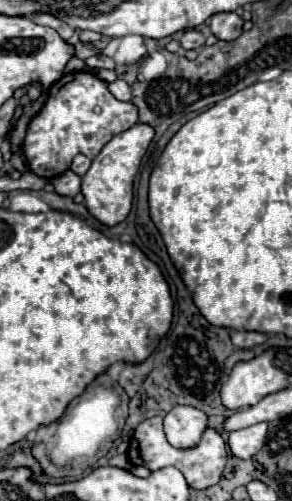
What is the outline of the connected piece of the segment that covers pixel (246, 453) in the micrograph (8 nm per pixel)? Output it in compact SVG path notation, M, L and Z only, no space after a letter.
M255 423L251 427L231 431L227 437L227 443L235 457L251 459L263 447L265 435L267 435L267 423Z

